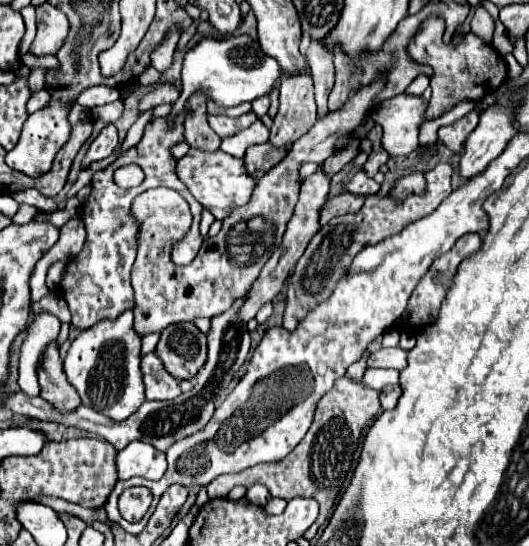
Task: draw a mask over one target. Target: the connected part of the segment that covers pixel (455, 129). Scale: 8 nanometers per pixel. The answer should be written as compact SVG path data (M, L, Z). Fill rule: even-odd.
M474 108L462 120L458 120L458 122L454 122L450 126L442 126L438 130L438 139L451 149L454 154L460 154L466 138L478 126L478 118L480 118L480 112L478 112L478 108Z

